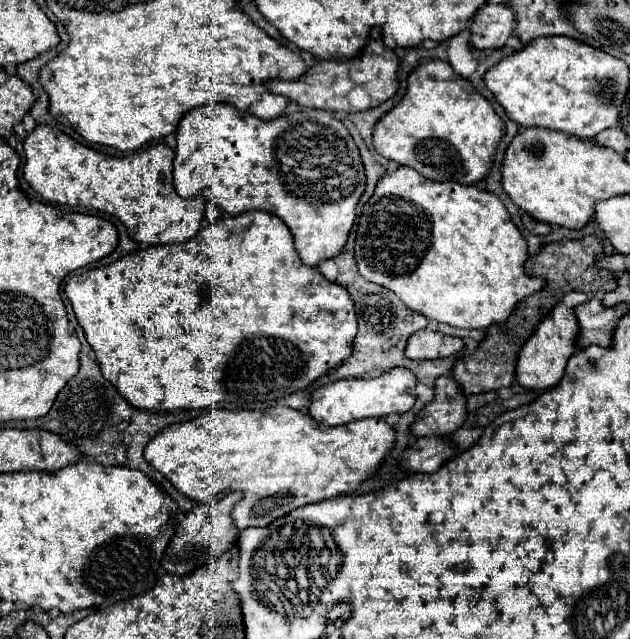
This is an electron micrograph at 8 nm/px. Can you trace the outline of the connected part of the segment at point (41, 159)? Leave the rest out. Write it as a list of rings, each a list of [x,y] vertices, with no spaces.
[[[39,125],[25,137],[23,147],[27,155],[27,163],[23,167],[25,181],[45,201],[81,205],[109,213],[127,225],[133,241],[143,241],[149,245],[183,243],[201,227],[205,199],[201,195],[189,199],[177,195],[171,179],[173,149],[167,145],[153,145],[147,151],[127,157],[111,157],[81,145],[59,129]]]

